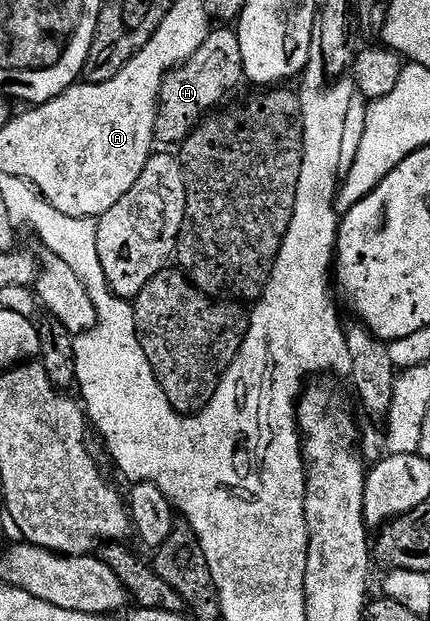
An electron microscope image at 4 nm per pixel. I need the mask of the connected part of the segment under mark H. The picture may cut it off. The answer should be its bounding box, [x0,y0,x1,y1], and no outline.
[154,28,243,147]

